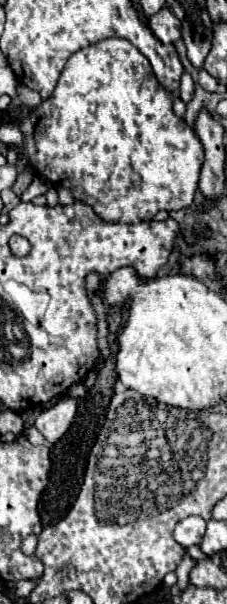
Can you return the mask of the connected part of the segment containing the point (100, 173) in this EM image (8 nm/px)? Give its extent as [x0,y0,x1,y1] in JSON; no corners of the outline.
[18,38,204,224]

